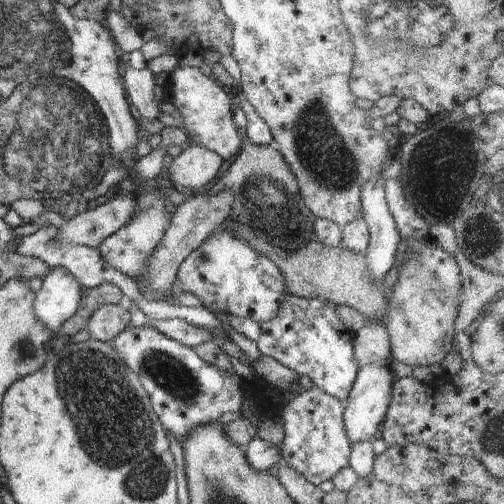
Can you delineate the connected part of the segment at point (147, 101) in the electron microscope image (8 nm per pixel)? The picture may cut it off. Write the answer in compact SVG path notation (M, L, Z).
M122 64L121 70L127 98L137 117L152 122L158 120L161 102L154 99L155 76L148 68L138 70Z

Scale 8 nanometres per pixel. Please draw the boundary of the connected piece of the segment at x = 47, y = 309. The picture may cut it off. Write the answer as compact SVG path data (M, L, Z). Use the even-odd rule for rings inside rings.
M54 267L43 280L32 308L36 318L50 332L59 335L59 328L78 312L84 286L68 272L68 268Z

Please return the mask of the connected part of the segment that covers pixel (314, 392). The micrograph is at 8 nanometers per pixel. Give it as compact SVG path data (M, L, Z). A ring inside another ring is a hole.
M315 385L309 390L296 393L287 402L285 412L280 414L285 430L281 444L282 458L286 461L286 466L294 468L313 486L334 478L342 468L348 466L352 444L344 432L344 407L343 402Z

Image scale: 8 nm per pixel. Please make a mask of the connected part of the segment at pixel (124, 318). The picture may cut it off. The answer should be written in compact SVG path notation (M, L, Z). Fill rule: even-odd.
M126 303L100 306L88 320L92 339L110 343L130 324L130 312Z

